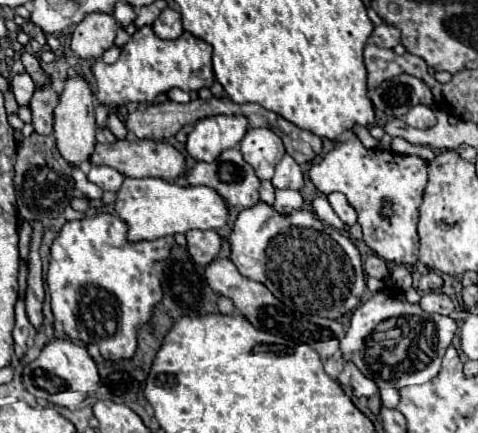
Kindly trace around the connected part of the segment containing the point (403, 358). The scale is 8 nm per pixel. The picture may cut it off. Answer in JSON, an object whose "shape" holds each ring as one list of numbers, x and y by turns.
{"shape":[[382,289,352,313,352,325,346,331,346,337,340,341,340,351,342,351,344,359,352,361,380,389,384,389,384,387,402,389,406,385,428,383,428,381,432,381,432,377,436,377,436,373,440,373,444,351,450,347,456,329,458,329,458,325,452,317,428,313,420,305,408,303,404,293,398,289]]}

